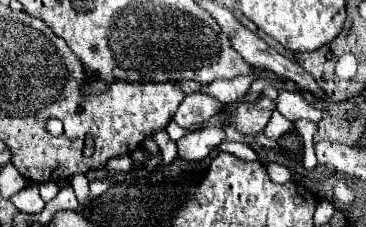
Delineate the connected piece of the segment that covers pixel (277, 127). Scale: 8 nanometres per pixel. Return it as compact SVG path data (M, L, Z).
M275 110L273 120L269 120L269 124L265 126L265 136L271 138L271 140L277 140L281 134L285 134L285 132L289 132L289 130L293 130L293 128L295 128L295 126L293 126L285 116L281 116L281 114Z

